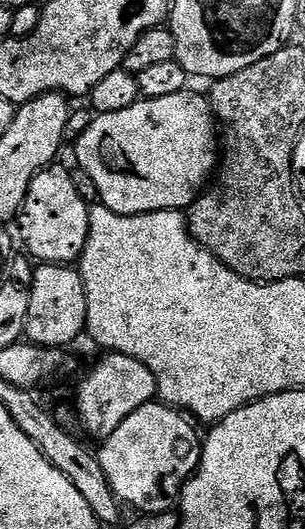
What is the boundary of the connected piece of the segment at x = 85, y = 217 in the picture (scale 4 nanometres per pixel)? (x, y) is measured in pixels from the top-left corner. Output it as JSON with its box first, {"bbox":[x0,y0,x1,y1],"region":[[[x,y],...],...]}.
{"bbox":[17,164,91,264],"region":[[[52,164],[36,176],[33,184],[29,184],[29,192],[25,196],[25,204],[19,209],[17,225],[23,242],[27,245],[26,253],[32,259],[43,264],[75,264],[83,254],[83,249],[89,236],[89,220],[91,211],[89,203],[77,192],[77,184],[73,184],[73,173],[70,169]]]}

